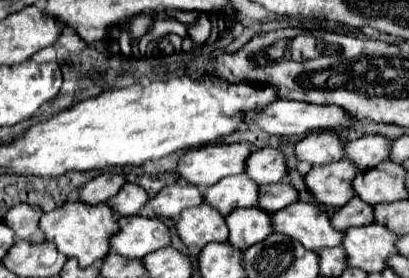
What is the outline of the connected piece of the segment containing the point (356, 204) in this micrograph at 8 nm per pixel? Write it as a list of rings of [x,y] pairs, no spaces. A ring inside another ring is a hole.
[[[358,196],[352,198],[346,206],[342,206],[334,216],[332,216],[332,226],[338,230],[344,228],[354,228],[354,226],[366,226],[374,222],[374,206],[364,204]]]

